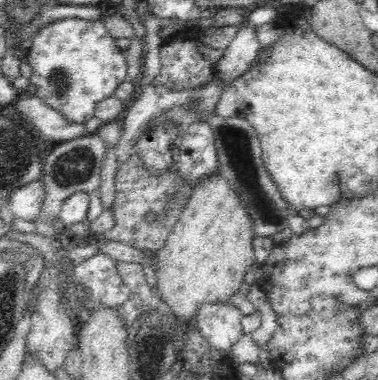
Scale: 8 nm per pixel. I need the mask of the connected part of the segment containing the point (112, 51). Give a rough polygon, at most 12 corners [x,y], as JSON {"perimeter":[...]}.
{"perimeter":[[98,20],[31,36],[37,98],[84,124],[126,78]]}

